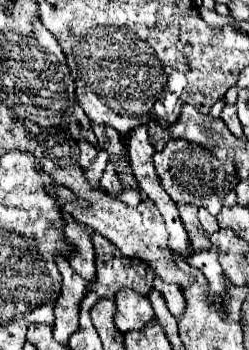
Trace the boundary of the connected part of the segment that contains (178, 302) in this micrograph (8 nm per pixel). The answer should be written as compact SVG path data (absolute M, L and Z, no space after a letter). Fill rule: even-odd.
M161 277L153 279L153 287L163 295L169 311L175 317L179 317L179 313L183 313L183 293L181 293L181 289L173 283L165 283Z

